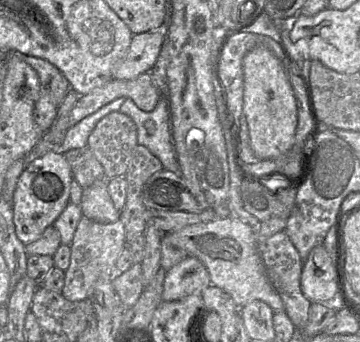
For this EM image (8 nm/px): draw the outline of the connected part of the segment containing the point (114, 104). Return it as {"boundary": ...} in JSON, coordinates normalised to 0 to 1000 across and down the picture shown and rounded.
{"boundary":[[[333,284],[278,316],[269,327],[236,342],[186,380],[181,406],[164,436],[172,450],[197,436],[242,427],[244,401],[267,363],[297,333],[331,325],[350,287]]]}

